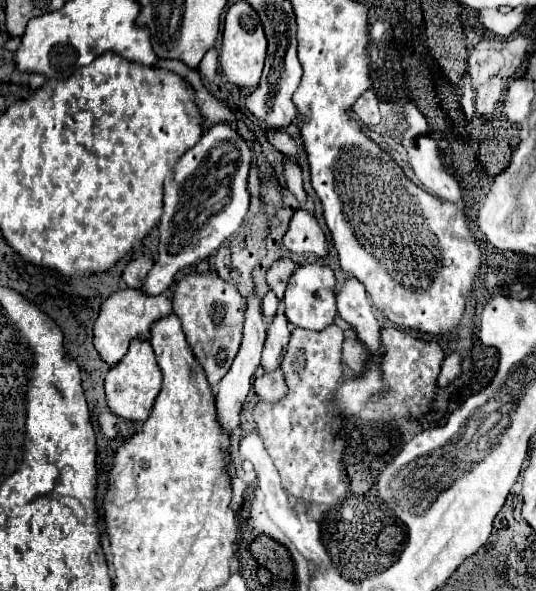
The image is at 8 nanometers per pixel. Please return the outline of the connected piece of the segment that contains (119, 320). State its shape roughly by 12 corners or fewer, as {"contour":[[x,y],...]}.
{"contour":[[119,289],[101,305],[93,345],[109,365],[173,313],[173,289]]}

